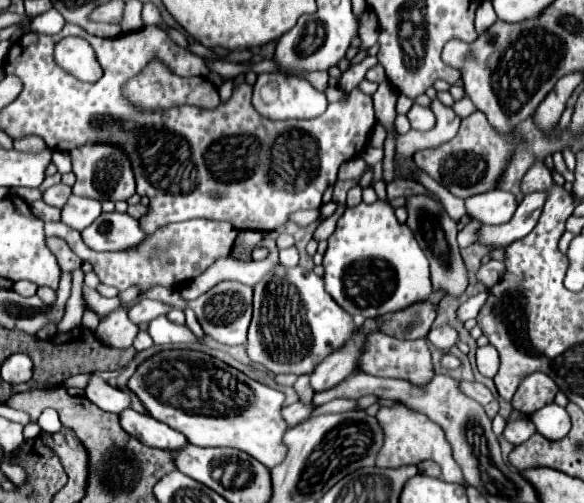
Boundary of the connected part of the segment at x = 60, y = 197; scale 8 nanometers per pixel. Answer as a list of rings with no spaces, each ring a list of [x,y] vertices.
[[[57,183],[53,187],[49,187],[45,193],[43,193],[43,201],[51,207],[63,207],[67,203],[67,199],[71,197],[71,187],[65,185],[65,183]]]

